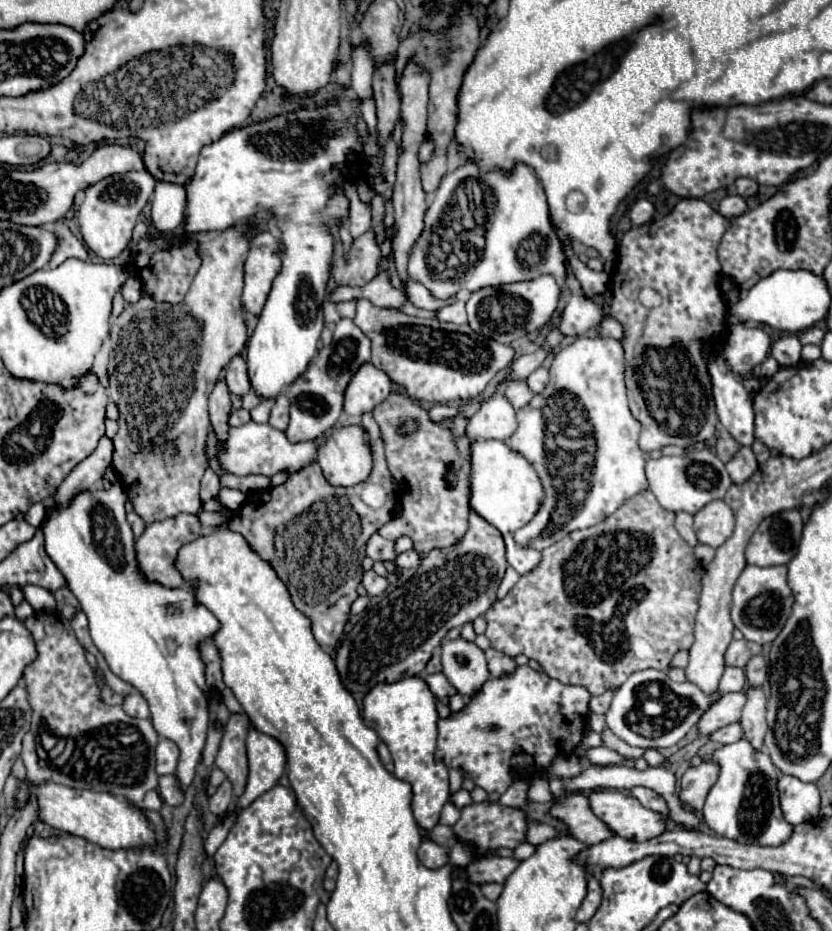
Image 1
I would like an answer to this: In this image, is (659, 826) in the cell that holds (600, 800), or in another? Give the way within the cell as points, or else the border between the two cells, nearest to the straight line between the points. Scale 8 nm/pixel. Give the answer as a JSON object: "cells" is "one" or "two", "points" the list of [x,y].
{"cells":"one","points":[[628,807],[644,825]]}

